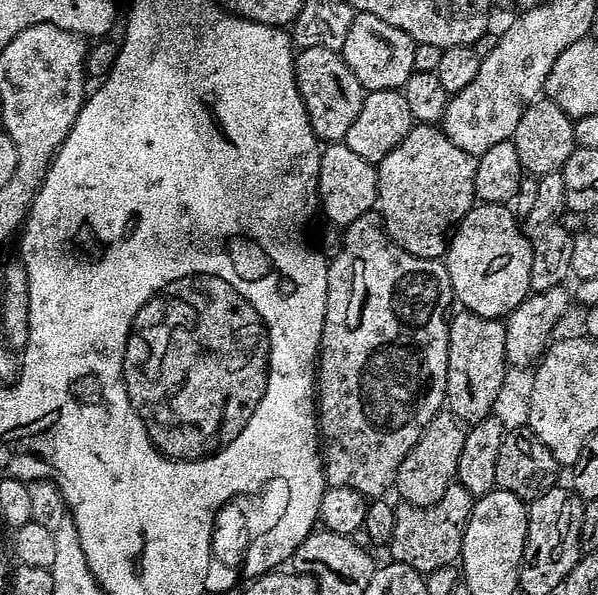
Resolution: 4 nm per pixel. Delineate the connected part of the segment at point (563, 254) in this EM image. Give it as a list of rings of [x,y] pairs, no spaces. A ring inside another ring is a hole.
[[[561,173],[539,174],[536,178],[536,200],[532,203],[532,212],[524,219],[526,239],[532,248],[532,272],[530,289],[535,294],[554,288],[571,277],[572,240],[574,234],[566,231],[558,221],[567,213],[564,196],[564,180]]]

